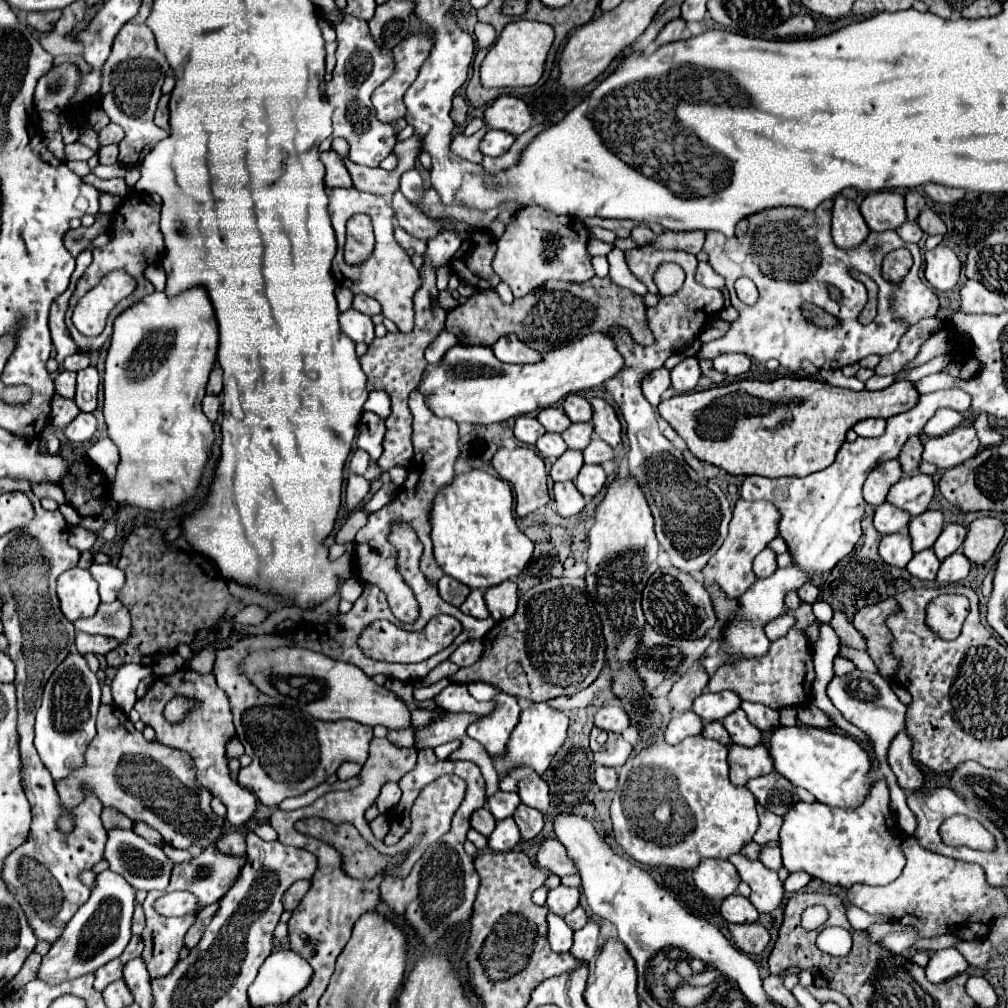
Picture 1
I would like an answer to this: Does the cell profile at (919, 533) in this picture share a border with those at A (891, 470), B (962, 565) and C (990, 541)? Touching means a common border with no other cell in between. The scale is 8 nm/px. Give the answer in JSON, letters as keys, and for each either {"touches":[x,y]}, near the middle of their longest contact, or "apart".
{"A":"apart","B":"apart","C":"apart"}

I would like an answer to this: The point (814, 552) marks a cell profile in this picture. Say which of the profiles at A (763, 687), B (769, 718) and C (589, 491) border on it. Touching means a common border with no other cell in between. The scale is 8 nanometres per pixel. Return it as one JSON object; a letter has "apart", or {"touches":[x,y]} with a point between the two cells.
{"A":{"touches":[742,660]},"B":"apart","C":"apart"}

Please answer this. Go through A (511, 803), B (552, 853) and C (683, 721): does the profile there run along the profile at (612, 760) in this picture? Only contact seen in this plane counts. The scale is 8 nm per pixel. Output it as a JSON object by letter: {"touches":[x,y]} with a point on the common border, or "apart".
{"A":"apart","B":"apart","C":"apart"}

